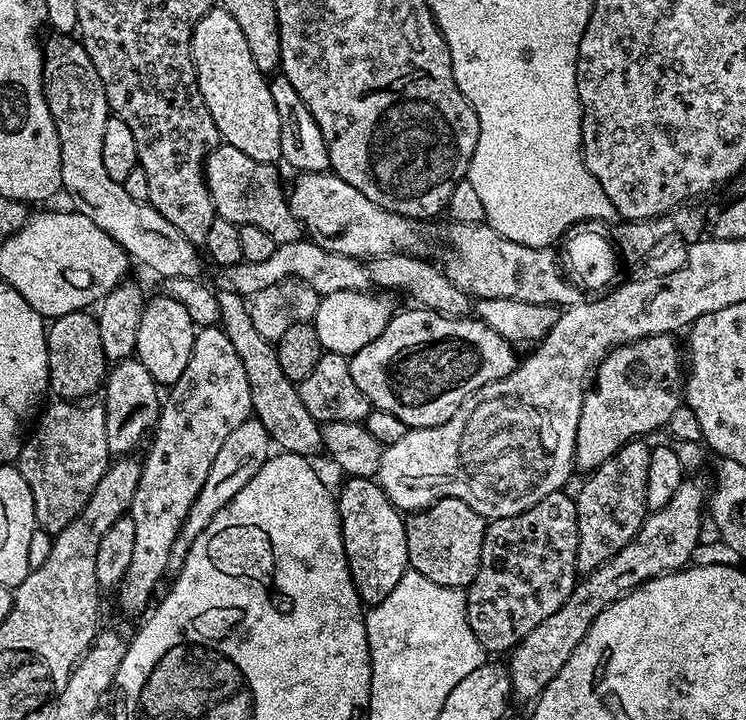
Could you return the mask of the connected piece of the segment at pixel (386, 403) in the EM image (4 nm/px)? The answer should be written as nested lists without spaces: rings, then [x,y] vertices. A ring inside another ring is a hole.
[[[409,306],[405,312],[397,311],[392,321],[362,350],[358,350],[349,359],[350,374],[362,394],[372,403],[373,408],[390,410],[394,418],[402,418],[405,426],[410,428],[429,428],[446,422],[458,406],[470,394],[482,386],[502,378],[514,371],[518,363],[517,349],[491,329],[486,321],[473,318],[471,315],[445,316],[434,309]]]

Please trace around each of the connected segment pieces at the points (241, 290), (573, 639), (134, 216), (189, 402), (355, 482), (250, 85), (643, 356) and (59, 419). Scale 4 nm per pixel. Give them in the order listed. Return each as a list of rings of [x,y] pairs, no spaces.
[[[307,238],[298,242],[278,244],[274,254],[270,254],[270,258],[262,258],[262,262],[244,260],[239,264],[227,265],[226,272],[228,272],[227,287],[245,298],[250,298],[258,290],[266,290],[266,286],[274,286],[274,282],[283,280],[306,282],[321,298],[338,294],[342,290],[362,292],[372,284],[367,263],[363,259],[331,252]]]
[[[700,474],[689,475],[681,482],[678,490],[674,490],[674,498],[670,498],[670,502],[666,502],[666,506],[649,511],[644,518],[644,525],[638,530],[638,534],[634,534],[630,543],[622,546],[622,550],[618,550],[618,554],[614,554],[614,558],[610,558],[605,564],[598,566],[583,578],[577,579],[576,588],[570,594],[570,598],[566,598],[566,602],[562,602],[562,606],[558,610],[554,610],[554,614],[550,614],[550,618],[546,618],[546,622],[538,622],[538,626],[534,626],[534,630],[530,630],[530,634],[526,634],[526,638],[522,638],[519,644],[511,649],[510,655],[507,657],[509,660],[506,660],[506,667],[512,683],[512,695],[517,701],[519,699],[528,700],[528,702],[535,701],[541,690],[558,674],[558,670],[562,670],[562,666],[566,666],[566,662],[574,654],[578,642],[582,642],[582,638],[586,638],[586,630],[590,630],[594,618],[598,618],[598,614],[602,614],[602,610],[606,610],[606,606],[610,606],[615,600],[620,600],[627,592],[633,592],[637,586],[645,584],[647,580],[664,576],[668,572],[676,572],[689,563],[694,548],[700,544],[699,527],[702,526],[702,520],[706,515],[706,501],[710,496],[710,484],[696,475]]]
[[[48,34],[48,37],[43,37],[42,40],[42,51],[44,54],[44,97],[46,98],[46,106],[50,110],[50,114],[54,118],[54,126],[58,130],[58,146],[60,147],[60,187],[63,189],[63,191],[66,193],[68,191],[68,196],[70,199],[72,199],[71,207],[75,209],[77,212],[81,212],[83,216],[86,218],[90,218],[90,222],[94,222],[94,226],[98,226],[98,230],[106,230],[106,234],[110,234],[110,238],[114,238],[114,242],[118,245],[120,245],[121,248],[124,249],[125,252],[128,253],[129,257],[133,261],[136,260],[140,264],[145,264],[146,267],[149,268],[152,272],[157,272],[158,275],[160,275],[160,278],[190,278],[191,276],[199,277],[201,275],[200,273],[200,256],[202,260],[202,252],[201,249],[195,244],[194,242],[190,242],[190,238],[186,238],[186,234],[182,234],[178,229],[175,228],[175,226],[170,226],[170,222],[166,222],[166,218],[162,218],[162,214],[158,214],[158,210],[154,210],[151,206],[151,204],[142,201],[142,200],[135,200],[134,198],[130,198],[130,194],[126,194],[126,190],[124,189],[124,184],[119,184],[118,182],[114,182],[114,178],[110,178],[110,174],[106,174],[106,166],[102,162],[102,137],[104,137],[104,133],[106,131],[106,122],[108,121],[108,117],[110,115],[108,111],[108,103],[106,102],[106,90],[102,86],[102,78],[98,78],[98,70],[94,70],[94,62],[90,58],[90,54],[86,54],[86,50],[83,48],[83,46],[80,44],[79,39],[75,35],[72,34]]]
[[[219,326],[200,328],[197,331],[194,346],[190,350],[190,362],[186,362],[182,378],[178,378],[178,382],[171,385],[167,392],[168,397],[167,394],[163,397],[160,416],[150,436],[152,445],[149,446],[148,453],[142,456],[138,490],[134,490],[132,499],[130,515],[134,522],[134,554],[130,557],[130,566],[126,566],[126,574],[114,592],[121,610],[128,616],[135,612],[143,613],[149,607],[148,599],[159,586],[164,570],[171,565],[171,547],[179,538],[180,527],[206,480],[218,450],[226,441],[227,435],[253,415],[250,382],[246,382],[246,366],[242,366],[238,350],[234,350],[230,338],[226,338],[224,329]]]
[[[349,476],[344,489],[336,496],[340,515],[342,542],[346,562],[356,592],[365,605],[381,604],[390,598],[394,586],[402,582],[402,574],[410,570],[406,546],[406,520],[399,508],[386,498],[382,486],[370,476]]]
[[[212,8],[194,26],[192,61],[196,64],[200,93],[210,110],[210,118],[214,118],[214,126],[218,126],[221,141],[234,146],[234,150],[242,150],[254,162],[276,164],[282,157],[282,134],[270,83],[265,73],[254,66],[242,29],[224,8]]]
[[[669,334],[667,336],[646,336],[642,340],[632,341],[631,344],[621,344],[620,347],[613,348],[612,351],[609,352],[608,355],[605,356],[604,359],[600,361],[598,367],[595,369],[595,372],[594,372],[594,381],[596,380],[596,388],[589,387],[587,391],[585,391],[584,401],[582,402],[582,414],[578,418],[578,434],[576,435],[576,459],[574,461],[574,464],[575,464],[575,467],[579,469],[579,471],[581,468],[582,470],[581,473],[587,474],[589,472],[593,472],[593,470],[595,470],[598,466],[602,466],[602,462],[606,462],[606,458],[610,458],[611,456],[613,456],[614,453],[616,453],[616,451],[618,451],[618,449],[620,449],[623,446],[623,444],[629,444],[631,440],[643,437],[645,435],[643,432],[648,432],[651,430],[651,428],[658,427],[659,424],[660,424],[660,427],[661,425],[667,426],[667,424],[670,422],[670,417],[674,415],[674,410],[678,410],[682,406],[683,400],[680,400],[680,399],[682,399],[684,396],[684,362],[686,366],[686,360],[685,360],[685,357],[684,357],[684,360],[682,357],[680,357],[680,352],[678,349],[676,349],[676,339],[677,337],[672,334]]]
[[[62,399],[55,403],[41,414],[32,437],[21,443],[16,460],[34,497],[37,525],[48,534],[61,532],[81,512],[110,463],[103,403]]]

